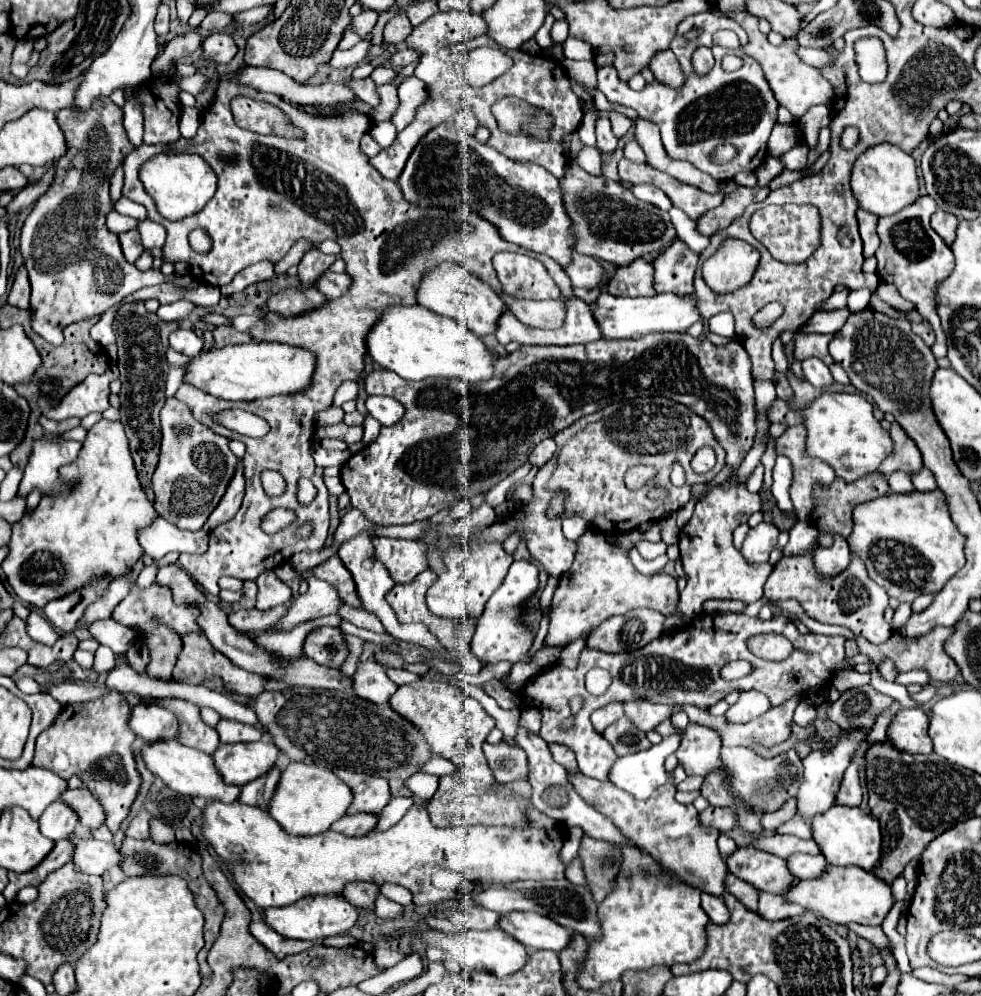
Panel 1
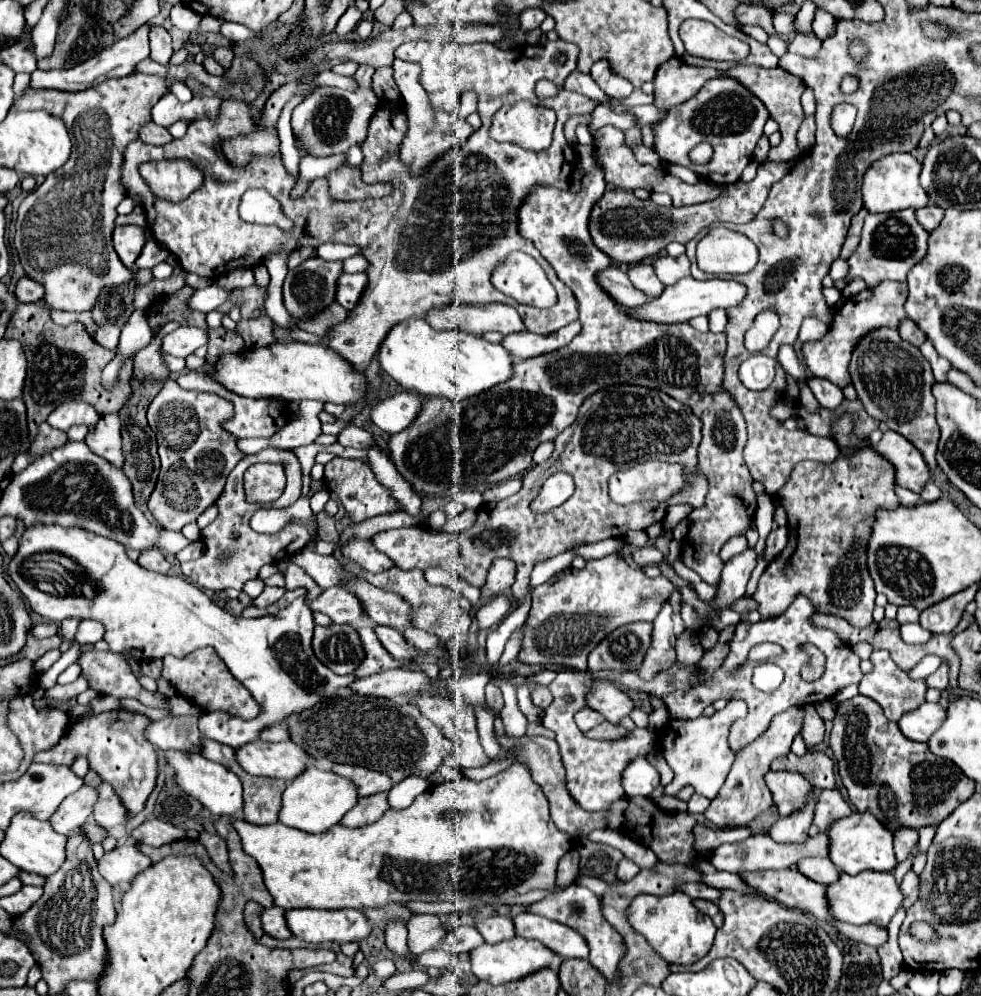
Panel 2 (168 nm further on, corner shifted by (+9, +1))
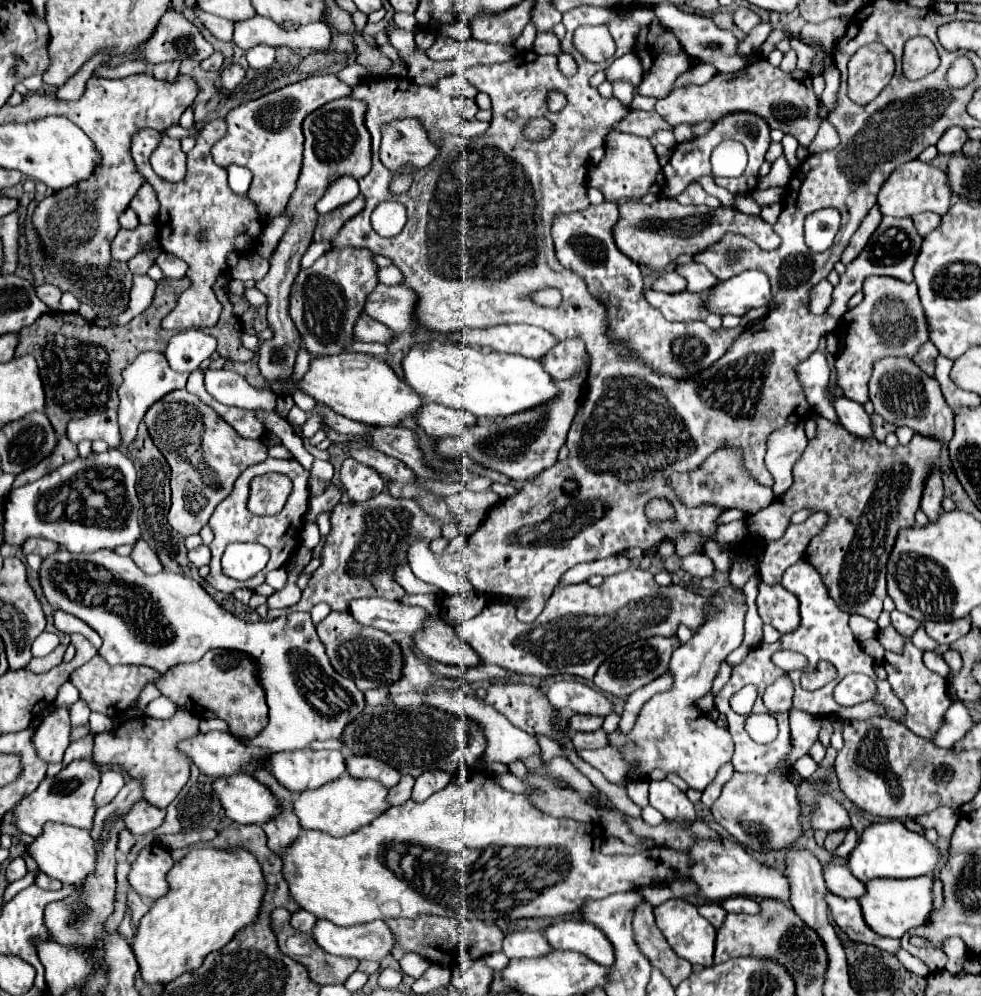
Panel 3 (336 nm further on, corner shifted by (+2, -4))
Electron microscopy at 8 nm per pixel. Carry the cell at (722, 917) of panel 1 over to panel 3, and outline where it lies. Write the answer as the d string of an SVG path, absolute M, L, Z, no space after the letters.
M710 902L710 904L702 904L702 906L698 906L698 912L718 930L722 924L724 924L724 920L726 920L726 912L720 908L720 904L716 904L716 902Z

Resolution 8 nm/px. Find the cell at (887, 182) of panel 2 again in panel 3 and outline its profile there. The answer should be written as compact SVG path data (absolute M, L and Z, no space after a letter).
M920 160L906 162L906 164L898 166L882 184L882 188L878 192L878 206L880 206L882 216L904 218L904 216L914 216L914 214L926 212L926 210L944 216L950 208L950 190L946 186L946 174L938 168L934 168L932 164L926 164Z

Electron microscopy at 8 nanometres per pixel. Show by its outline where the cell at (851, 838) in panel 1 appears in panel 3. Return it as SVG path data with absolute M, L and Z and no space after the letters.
M898 820L874 822L864 828L856 848L850 852L850 872L860 880L868 882L872 878L914 878L928 874L938 864L938 846L928 844L922 834L906 830Z

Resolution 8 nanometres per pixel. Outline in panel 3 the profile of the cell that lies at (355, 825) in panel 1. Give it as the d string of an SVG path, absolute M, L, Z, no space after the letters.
M402 776L400 782L388 792L388 804L390 804L390 806L404 804L404 802L410 798L412 786L414 786L414 778L412 778L412 776Z

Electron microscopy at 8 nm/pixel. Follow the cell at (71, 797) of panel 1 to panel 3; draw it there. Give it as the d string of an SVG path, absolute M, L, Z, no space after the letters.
M138 800L134 808L126 814L126 830L130 830L136 838L158 828L164 820L164 810L150 806L146 800Z

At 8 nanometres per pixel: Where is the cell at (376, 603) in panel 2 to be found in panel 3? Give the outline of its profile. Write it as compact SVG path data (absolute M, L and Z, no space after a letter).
M430 616L430 620L426 620L426 628L414 636L414 644L422 654L442 664L454 664L462 670L480 664L480 658L470 644L458 638L454 626L446 624L440 616Z

